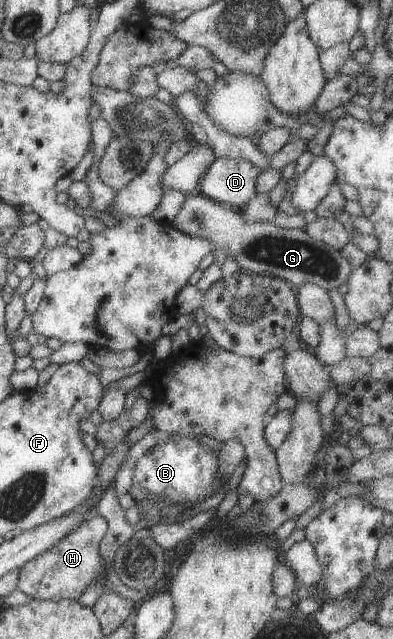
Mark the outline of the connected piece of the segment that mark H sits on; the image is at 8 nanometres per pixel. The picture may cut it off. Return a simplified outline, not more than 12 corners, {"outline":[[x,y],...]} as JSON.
{"outline":[[83,521],[20,567],[31,599],[78,600],[109,585],[99,553],[108,523]]}

